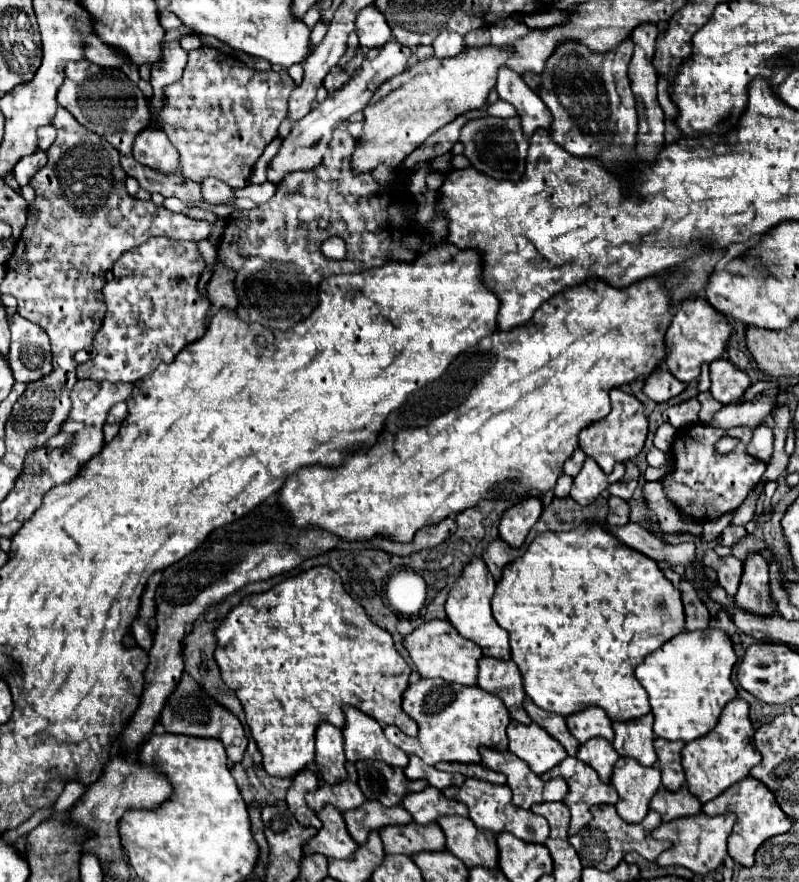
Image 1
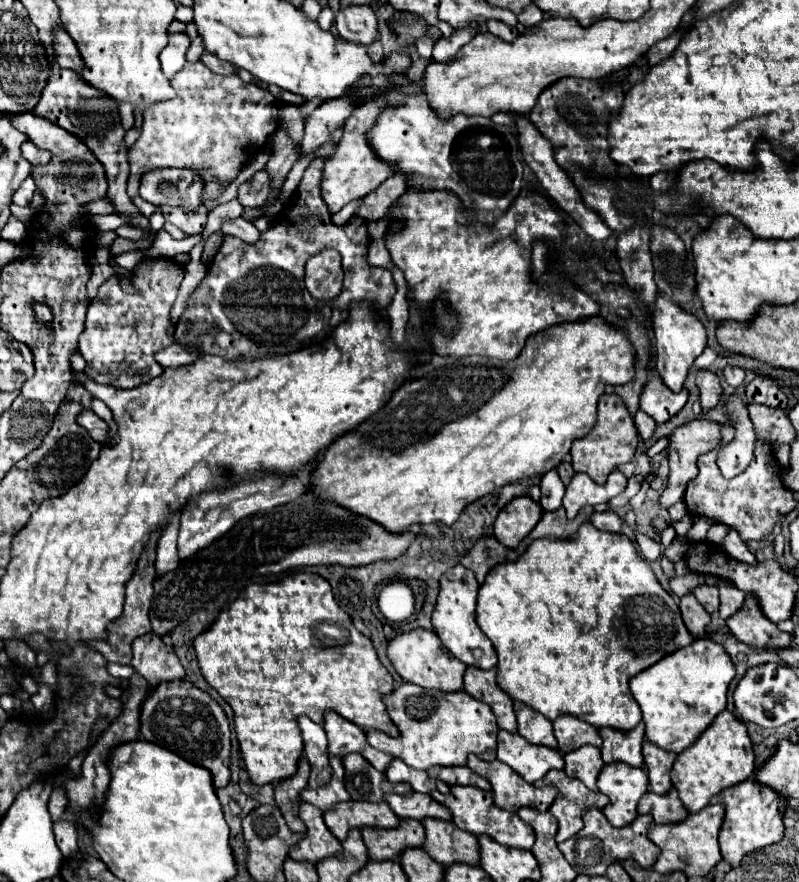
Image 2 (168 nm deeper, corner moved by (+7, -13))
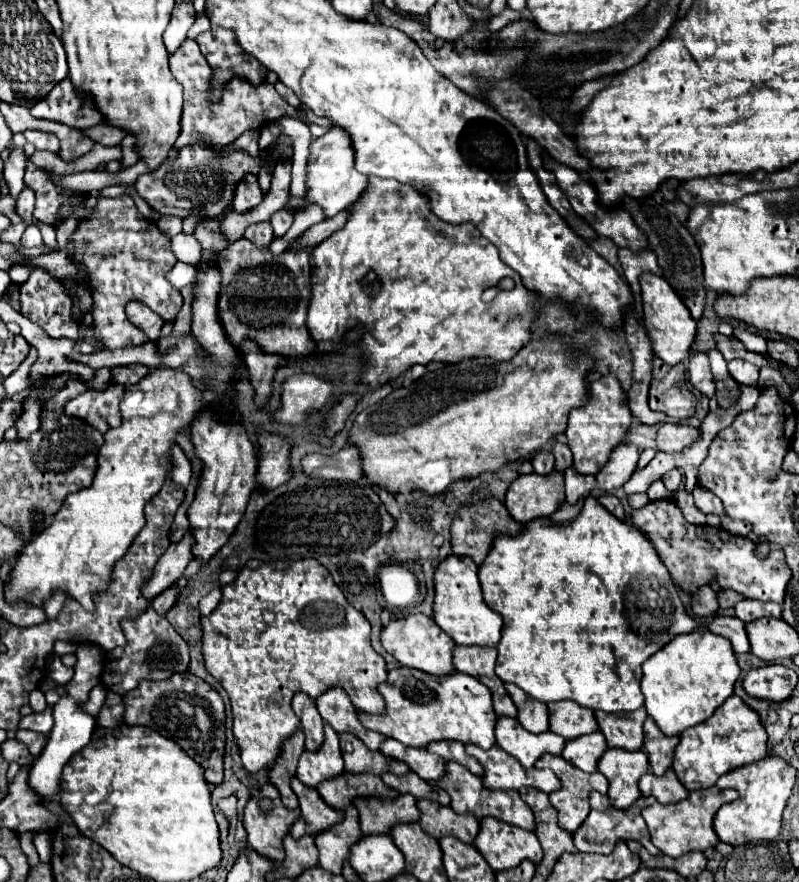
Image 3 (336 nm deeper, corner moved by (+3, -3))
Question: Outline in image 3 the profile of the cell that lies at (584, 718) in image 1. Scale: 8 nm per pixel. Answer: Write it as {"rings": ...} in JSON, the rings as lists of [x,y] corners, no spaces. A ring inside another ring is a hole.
{"rings":[[[552,702],[550,710],[550,730],[554,734],[564,736],[566,740],[578,738],[584,734],[592,734],[598,730],[598,722],[592,710],[584,710],[576,702]]]}

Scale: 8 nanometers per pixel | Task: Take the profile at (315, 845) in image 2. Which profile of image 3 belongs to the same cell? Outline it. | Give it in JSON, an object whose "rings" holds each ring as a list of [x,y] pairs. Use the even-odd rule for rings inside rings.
{"rings":[[[296,776],[292,778],[292,790],[298,796],[300,812],[302,812],[300,820],[292,824],[292,830],[290,830],[292,838],[316,836],[344,820],[344,812],[330,810],[330,806],[322,802],[318,790],[308,790],[308,786],[304,786]]]}

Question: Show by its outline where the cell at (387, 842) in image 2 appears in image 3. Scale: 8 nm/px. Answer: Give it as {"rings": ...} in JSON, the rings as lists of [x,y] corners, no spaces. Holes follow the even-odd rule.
{"rings":[[[402,794],[396,802],[384,802],[380,798],[356,798],[354,806],[360,812],[360,828],[364,836],[388,834],[396,824],[418,822],[420,810],[416,798]]]}

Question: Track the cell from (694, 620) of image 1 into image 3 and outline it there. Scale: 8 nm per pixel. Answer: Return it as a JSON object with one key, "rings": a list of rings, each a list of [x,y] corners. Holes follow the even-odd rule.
{"rings":[[[700,586],[696,590],[696,594],[692,594],[692,612],[696,616],[712,616],[718,612],[718,600],[716,600],[716,592],[710,586]]]}

